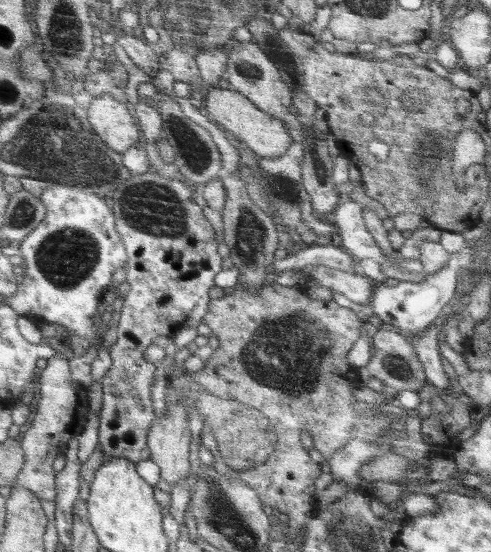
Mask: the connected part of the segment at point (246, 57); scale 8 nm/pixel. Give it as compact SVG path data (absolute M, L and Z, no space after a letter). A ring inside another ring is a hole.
M236 41L235 46L229 50L227 58L228 83L233 89L249 100L257 104L258 108L270 116L277 117L288 126L292 138L300 142L305 138L307 129L301 127L301 123L288 113L290 99L293 99L292 90L279 74L279 68L271 60L258 43Z

